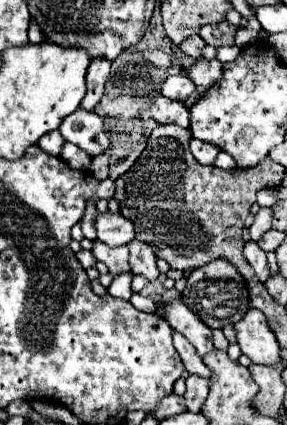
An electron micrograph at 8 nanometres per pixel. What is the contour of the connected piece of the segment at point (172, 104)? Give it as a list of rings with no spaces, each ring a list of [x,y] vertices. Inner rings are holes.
[[[158,95],[152,105],[152,117],[158,123],[176,123],[180,127],[190,127],[188,115],[190,115],[190,111],[186,109],[186,105],[182,101],[172,101],[164,95]]]

